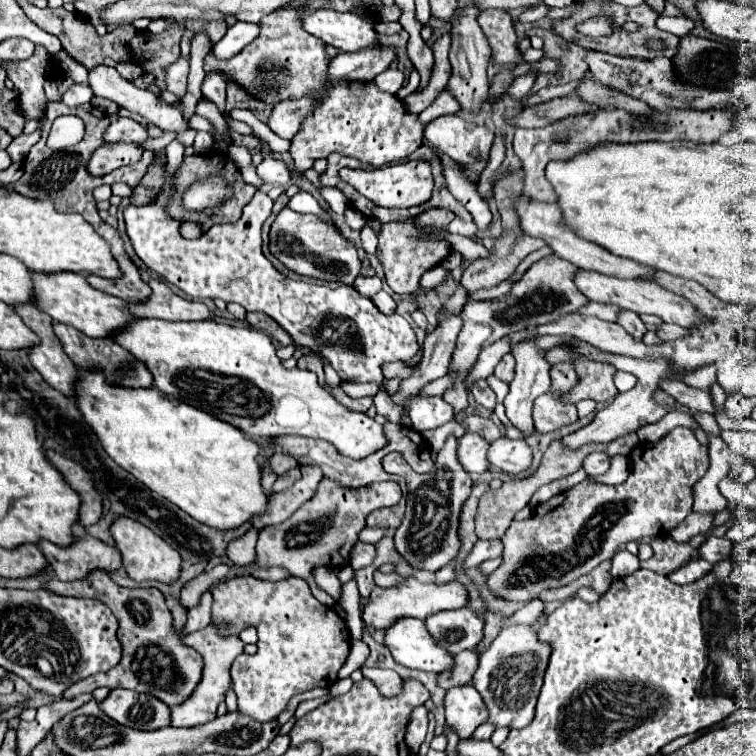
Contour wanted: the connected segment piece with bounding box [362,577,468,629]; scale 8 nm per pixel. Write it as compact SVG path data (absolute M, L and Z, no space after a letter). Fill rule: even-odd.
M410 577L406 583L402 583L398 587L388 587L388 589L374 587L368 603L362 609L362 621L368 627L384 629L384 627L388 627L388 623L396 621L398 617L426 619L428 615L434 615L436 611L460 609L460 607L466 605L466 601L468 601L466 589L460 583L456 583L456 581L450 581L450 583L444 583L444 585L434 585L434 583L426 585L426 583L420 583L414 577Z

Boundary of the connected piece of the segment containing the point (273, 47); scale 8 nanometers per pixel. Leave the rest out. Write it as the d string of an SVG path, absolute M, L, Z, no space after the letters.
M278 9L260 21L260 35L234 59L218 61L212 53L208 53L204 69L206 73L220 69L228 75L228 79L240 81L242 85L248 81L248 89L258 89L258 97L268 97L268 103L278 103L288 97L300 97L312 89L320 89L326 81L328 57L324 53L324 45L302 29L300 13Z

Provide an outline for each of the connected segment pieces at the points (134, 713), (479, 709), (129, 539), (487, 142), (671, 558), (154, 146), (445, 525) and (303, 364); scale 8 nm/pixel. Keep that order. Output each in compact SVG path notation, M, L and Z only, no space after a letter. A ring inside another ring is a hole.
M128 689L110 691L110 695L100 703L100 709L120 725L142 731L154 731L170 725L170 709L166 703L152 695L134 693Z
M474 685L450 687L444 697L446 725L456 729L460 739L472 737L474 729L488 719L488 709Z
M118 515L114 523L110 525L110 533L116 541L116 549L122 553L122 567L126 569L128 577L134 581L146 581L146 579L156 579L164 583L172 583L178 579L180 573L180 555L176 549L172 549L168 543L164 543L162 537L158 537L150 527L142 525L136 519L130 519L126 515Z
M442 115L434 121L430 121L426 127L424 127L424 139L440 153L452 157L456 163L464 165L470 173L472 179L478 179L482 169L486 167L486 161L488 161L488 153L490 153L490 147L494 143L494 135L486 129L486 127L480 127L480 125L474 125L474 123L468 123L464 121L462 117L458 115Z
M656 537L654 539L654 555L648 561L642 561L642 567L668 575L692 557L698 557L698 551L692 549L690 545L676 543L670 537Z
M164 133L164 137L160 137L160 139L146 139L144 143L142 143L142 147L144 149L150 149L150 151L158 151L158 149L164 149L172 139L176 137L176 133Z
M450 437L446 441L444 449L438 453L436 469L426 475L414 473L412 467L406 463L406 459L402 455L398 455L396 451L388 453L382 459L382 465L388 473L402 475L406 479L408 491L410 491L404 521L394 533L396 549L416 569L436 571L436 569L448 565L448 561L458 553L458 547L460 547L458 533L456 533L458 515L460 515L460 507L466 501L466 497L470 495L470 487L472 487L470 473L466 473L456 459L456 437Z
M304 355L304 357L300 357L298 359L298 369L308 369L308 371L314 371L316 375L318 375L318 381L320 381L320 385L322 387L328 387L326 383L324 383L324 371L322 371L322 359L320 357L316 357L316 355Z

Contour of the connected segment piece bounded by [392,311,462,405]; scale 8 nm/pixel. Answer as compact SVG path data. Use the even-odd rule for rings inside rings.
M450 311L440 313L436 329L430 331L424 339L420 369L410 379L400 383L400 389L392 395L394 403L402 405L400 399L404 399L404 395L408 395L412 391L420 391L426 383L448 373L460 329L462 329L462 317L460 315L450 313Z

